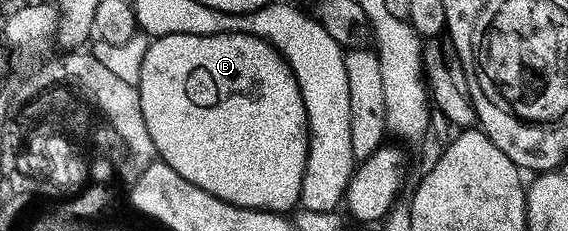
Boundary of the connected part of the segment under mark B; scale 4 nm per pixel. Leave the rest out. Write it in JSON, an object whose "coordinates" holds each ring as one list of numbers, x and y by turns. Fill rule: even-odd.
{"coordinates":[[175,33,156,36,149,44,146,56,143,57,142,71,139,73,136,89,139,93,139,105,143,109,143,121,147,125,147,133,151,133,156,158,165,162,171,169,175,169,180,177,198,186,199,189,211,193,215,198,223,200,224,203,230,203,236,207,249,207,253,211,289,213,289,210,292,212,300,204,303,173,309,152,307,109,303,105,301,90,288,61,267,40,260,39,258,35,243,33,219,33,218,35]]}

